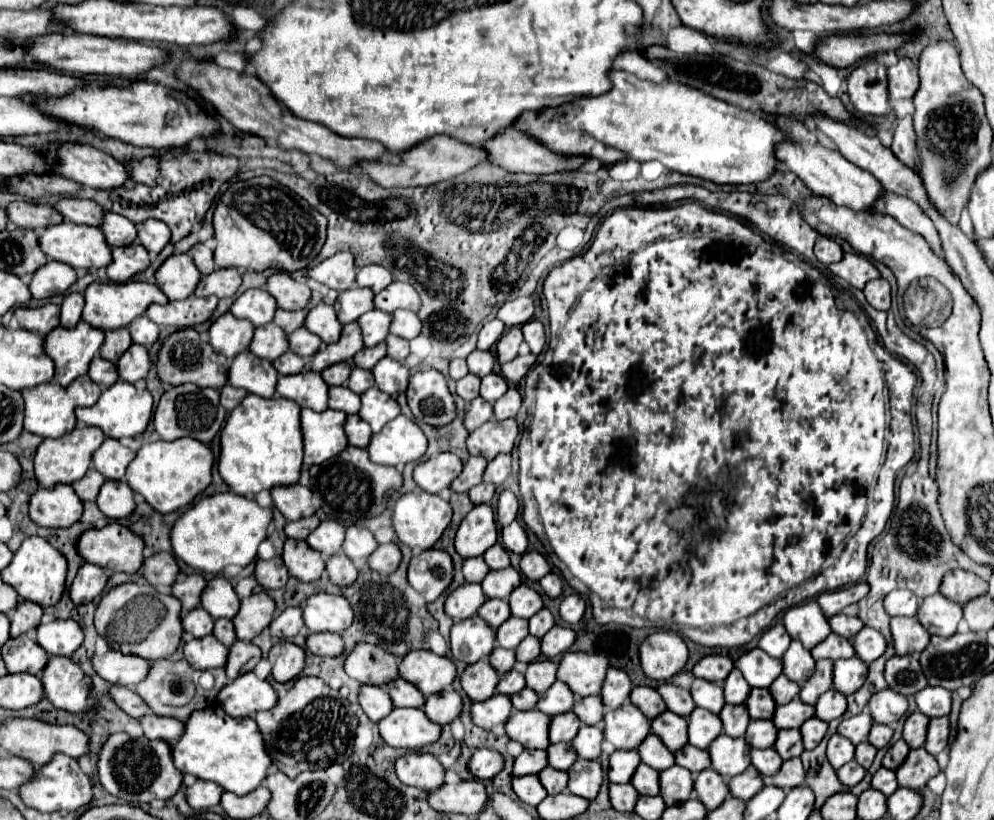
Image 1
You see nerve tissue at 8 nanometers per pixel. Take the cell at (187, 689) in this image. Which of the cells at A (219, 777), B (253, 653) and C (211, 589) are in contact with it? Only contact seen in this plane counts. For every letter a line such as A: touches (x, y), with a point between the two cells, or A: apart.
A: touches (198, 709)
B: touches (226, 675)
C: apart

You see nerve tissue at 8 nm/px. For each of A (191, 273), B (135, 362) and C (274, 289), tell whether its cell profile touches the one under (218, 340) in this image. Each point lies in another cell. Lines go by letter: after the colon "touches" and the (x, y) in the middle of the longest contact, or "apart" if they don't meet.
A: apart
B: apart
C: apart

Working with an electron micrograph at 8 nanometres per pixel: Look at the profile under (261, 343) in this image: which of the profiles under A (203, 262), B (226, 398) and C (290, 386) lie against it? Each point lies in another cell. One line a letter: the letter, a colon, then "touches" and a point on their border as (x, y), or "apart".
A: apart
B: apart
C: apart

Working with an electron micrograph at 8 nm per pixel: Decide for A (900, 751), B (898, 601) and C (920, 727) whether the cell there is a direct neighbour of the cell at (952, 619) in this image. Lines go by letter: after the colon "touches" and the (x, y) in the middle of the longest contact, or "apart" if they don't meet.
A: apart
B: touches (918, 607)
C: apart

